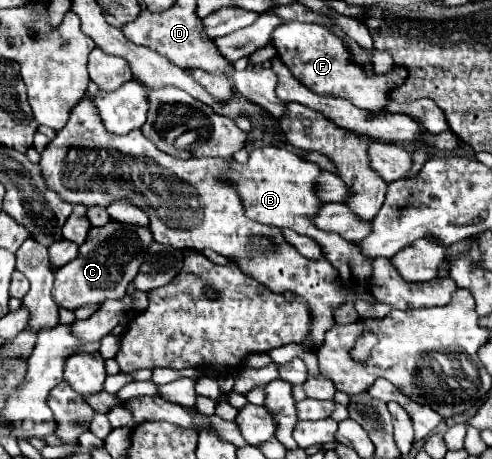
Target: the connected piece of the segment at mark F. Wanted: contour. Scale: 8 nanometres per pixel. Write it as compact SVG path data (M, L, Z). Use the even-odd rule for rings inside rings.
M286 21L282 27L274 29L272 45L278 49L282 63L300 83L310 87L310 91L318 95L348 99L350 103L354 103L354 107L374 111L374 115L380 115L386 109L390 101L390 91L402 87L408 77L408 71L402 65L394 65L394 69L386 75L378 75L374 71L368 73L366 69L358 67L346 43L342 43L342 39L324 25Z

